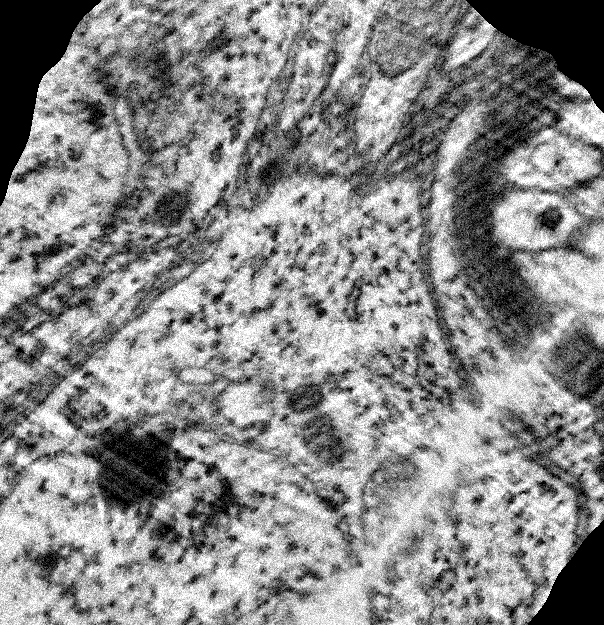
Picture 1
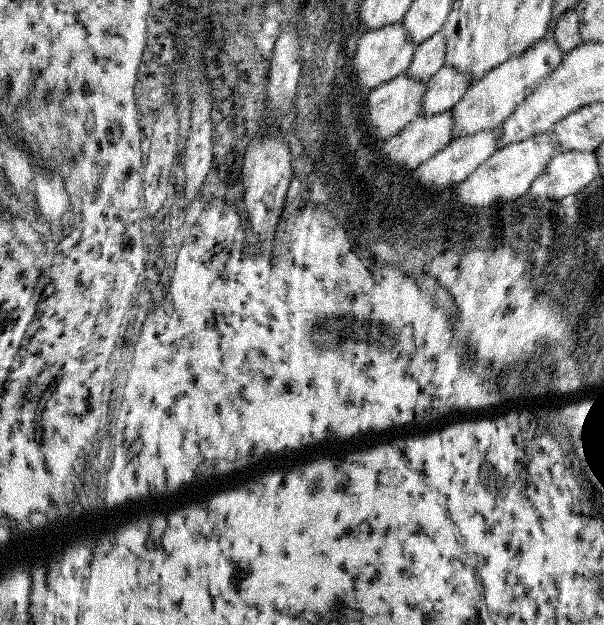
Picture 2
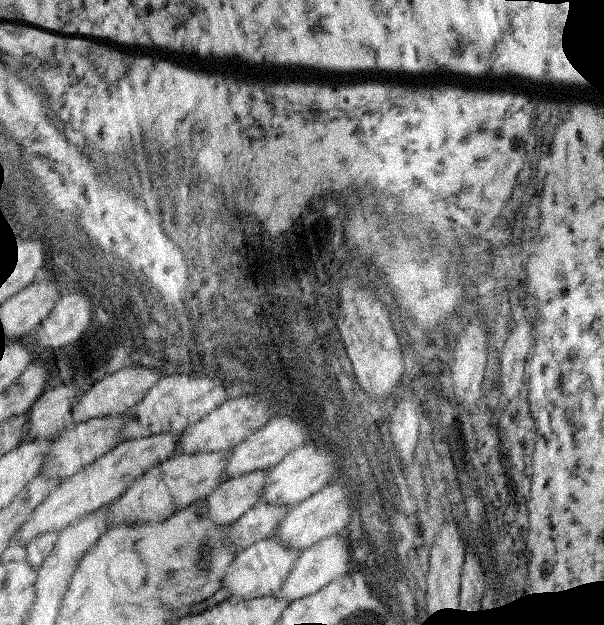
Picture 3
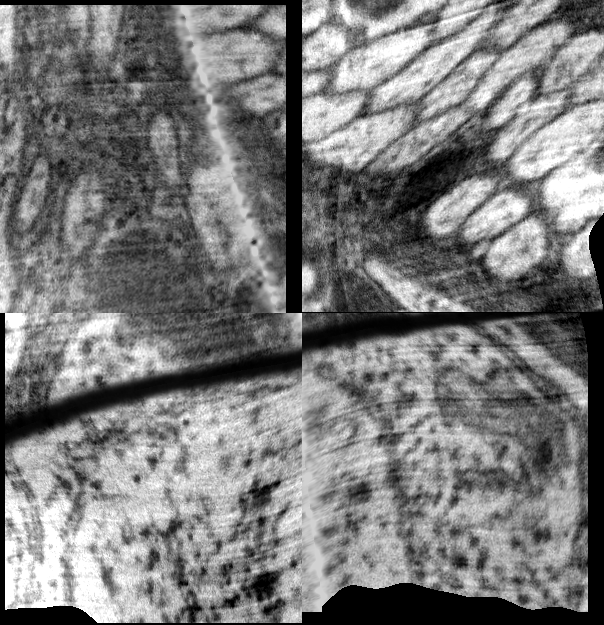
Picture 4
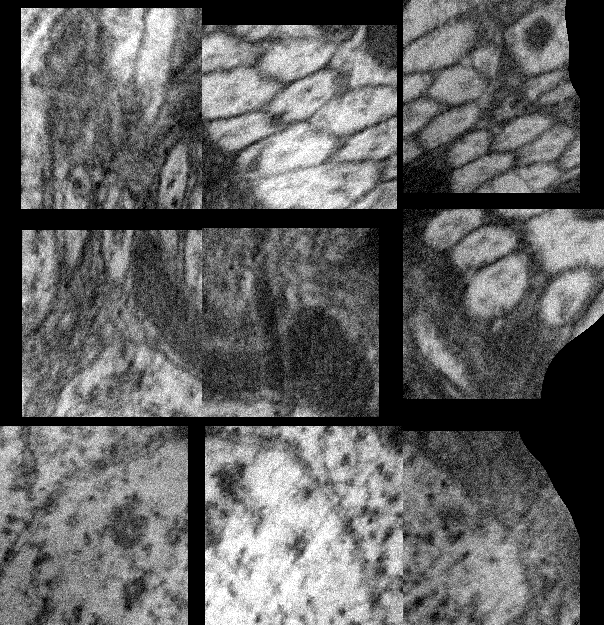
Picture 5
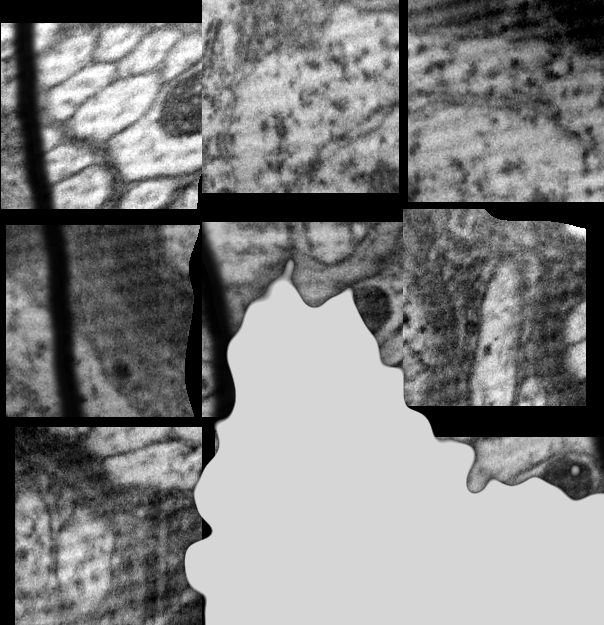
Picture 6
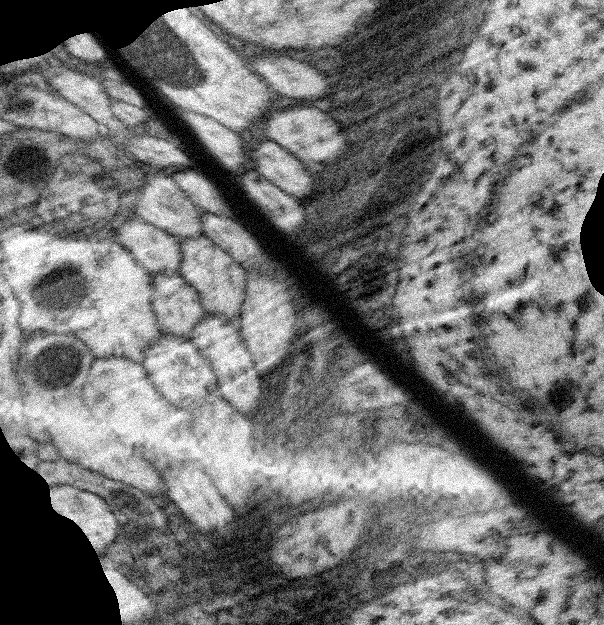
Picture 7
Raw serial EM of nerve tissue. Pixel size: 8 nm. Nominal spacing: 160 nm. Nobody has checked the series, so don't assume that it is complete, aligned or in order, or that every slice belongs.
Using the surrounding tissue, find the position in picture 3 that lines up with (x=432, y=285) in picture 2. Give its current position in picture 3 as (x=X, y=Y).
(x=207, y=320)

